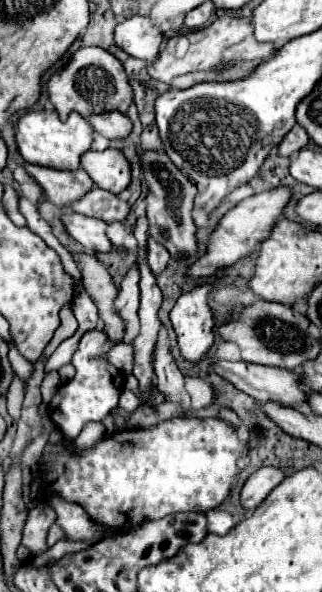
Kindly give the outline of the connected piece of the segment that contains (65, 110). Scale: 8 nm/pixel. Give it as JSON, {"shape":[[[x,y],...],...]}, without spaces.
{"shape":[[[99,47],[77,49],[67,61],[67,65],[51,75],[51,79],[47,81],[47,93],[49,101],[61,117],[67,117],[71,111],[77,111],[83,117],[105,111],[125,113],[133,101],[133,91],[121,61]]]}

